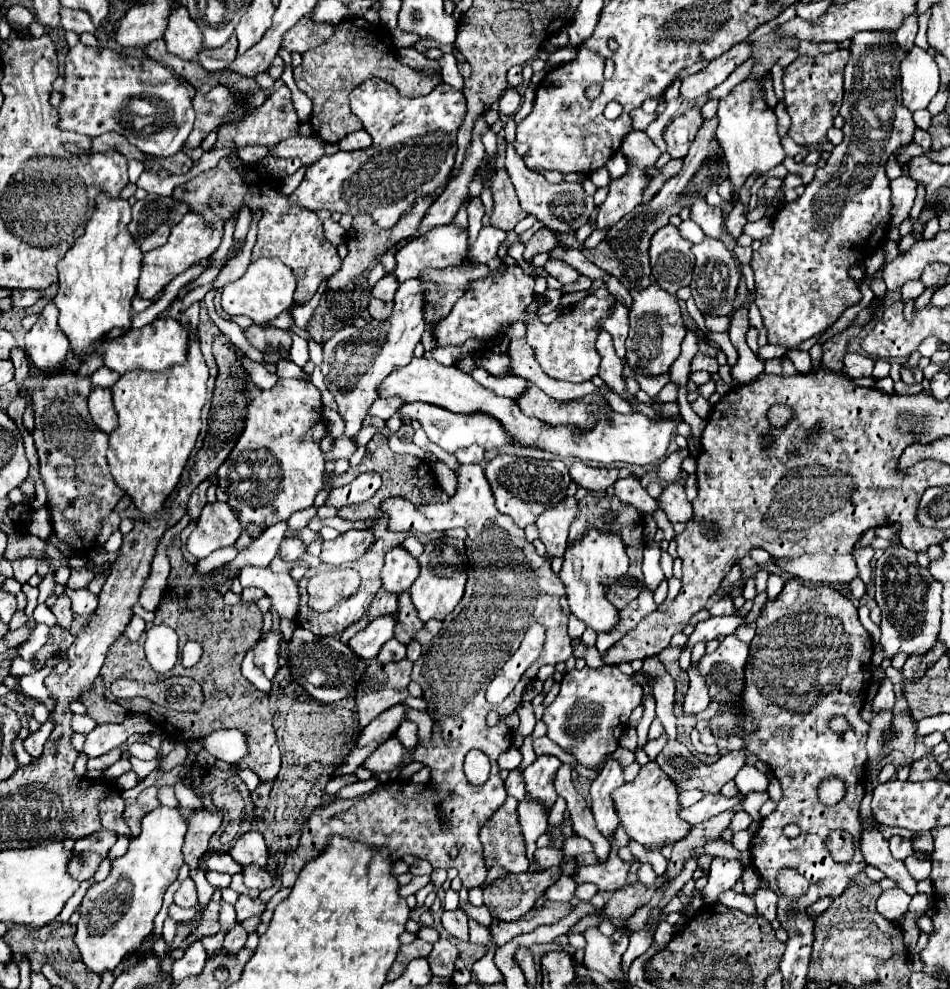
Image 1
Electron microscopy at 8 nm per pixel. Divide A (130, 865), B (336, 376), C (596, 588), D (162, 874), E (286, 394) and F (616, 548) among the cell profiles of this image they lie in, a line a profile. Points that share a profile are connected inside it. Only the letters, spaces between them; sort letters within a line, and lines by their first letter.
A D
B
C F
E

